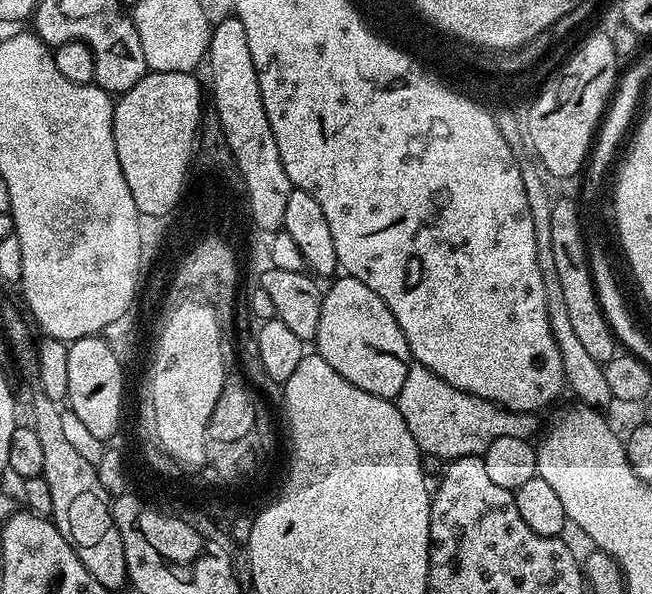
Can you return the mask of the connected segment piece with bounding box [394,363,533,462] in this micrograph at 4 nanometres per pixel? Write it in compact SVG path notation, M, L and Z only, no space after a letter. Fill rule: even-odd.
M417 363L409 367L406 382L402 382L402 390L394 403L400 409L410 434L414 434L414 442L421 453L441 456L444 462L460 456L480 456L488 449L490 442L494 442L494 438L528 438L533 435L532 424L524 417L527 415L458 390Z

